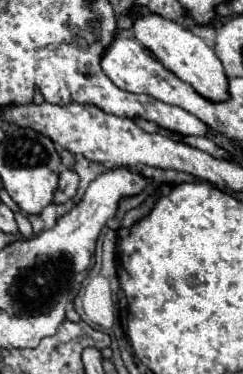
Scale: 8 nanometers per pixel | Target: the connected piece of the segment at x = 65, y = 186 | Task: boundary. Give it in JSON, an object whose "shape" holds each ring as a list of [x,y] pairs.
{"shape":[[[63,169],[59,173],[59,189],[55,191],[53,203],[61,205],[61,203],[73,199],[77,193],[77,187],[79,187],[79,175],[75,175],[75,171],[71,171],[71,169]]]}

